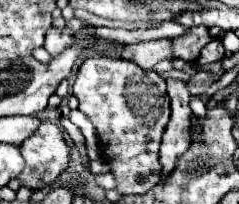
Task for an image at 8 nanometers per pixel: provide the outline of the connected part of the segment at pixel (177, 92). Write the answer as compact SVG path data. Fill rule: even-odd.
M167 80L167 92L171 98L171 118L167 124L167 130L163 134L163 144L161 144L161 156L163 160L163 176L175 168L175 160L191 146L189 130L191 130L191 108L189 108L189 90L185 82L181 80Z

